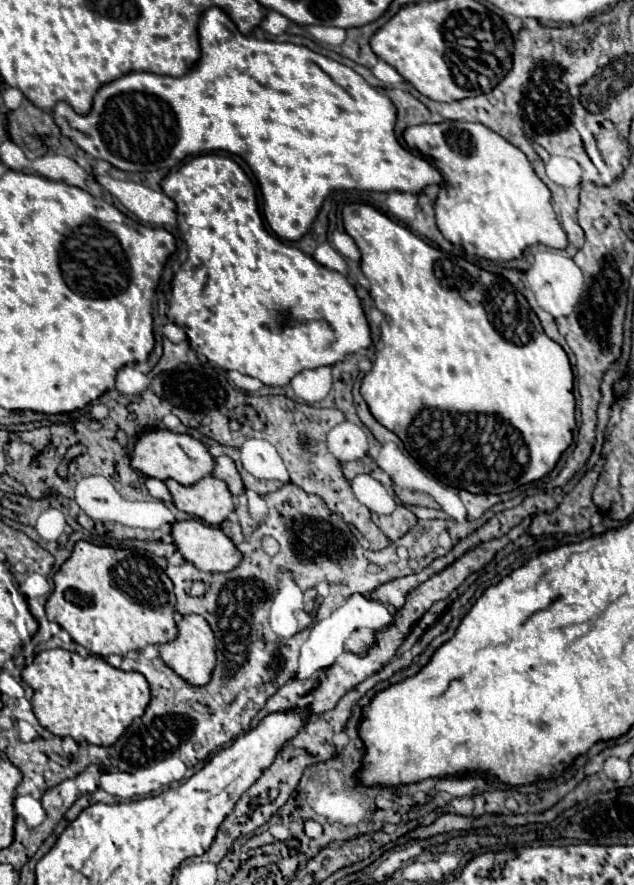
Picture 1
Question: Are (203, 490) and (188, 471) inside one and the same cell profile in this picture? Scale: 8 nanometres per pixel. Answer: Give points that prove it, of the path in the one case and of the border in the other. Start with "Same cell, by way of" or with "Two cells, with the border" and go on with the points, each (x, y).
Two cells, with the border (165, 481), (173, 479), (179, 482), (179, 484), (183, 484), (183, 486), (190, 486), (201, 480), (201, 478), (212, 475)

